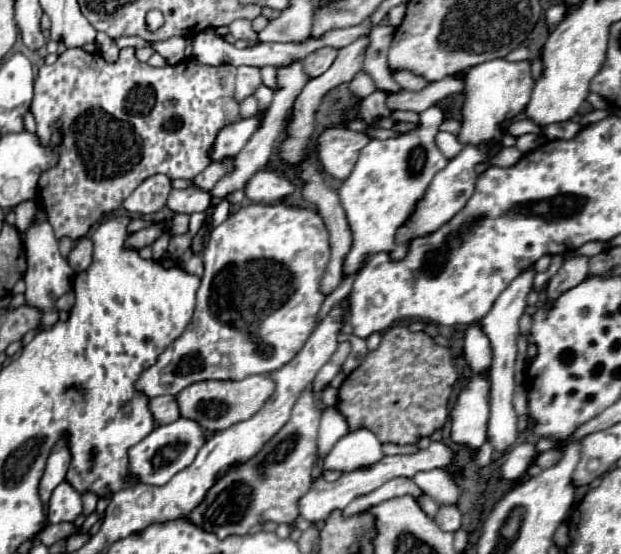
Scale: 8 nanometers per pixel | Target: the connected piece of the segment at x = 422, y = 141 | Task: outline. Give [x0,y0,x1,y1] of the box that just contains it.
[338,106,448,274]

